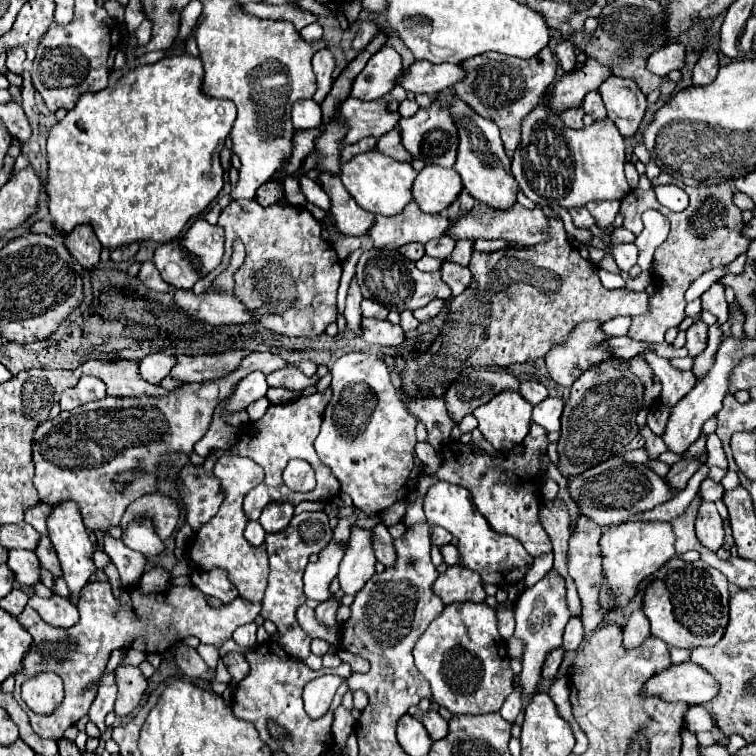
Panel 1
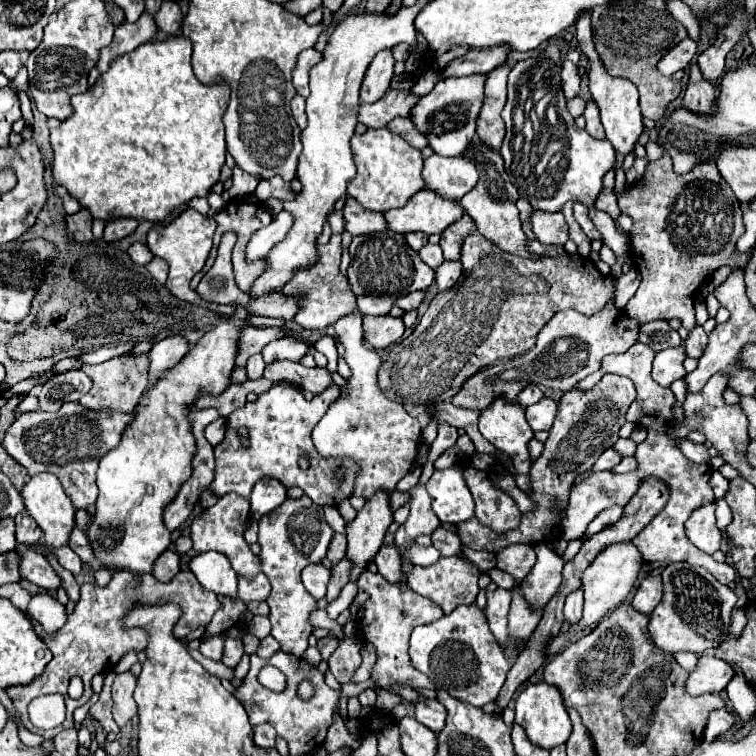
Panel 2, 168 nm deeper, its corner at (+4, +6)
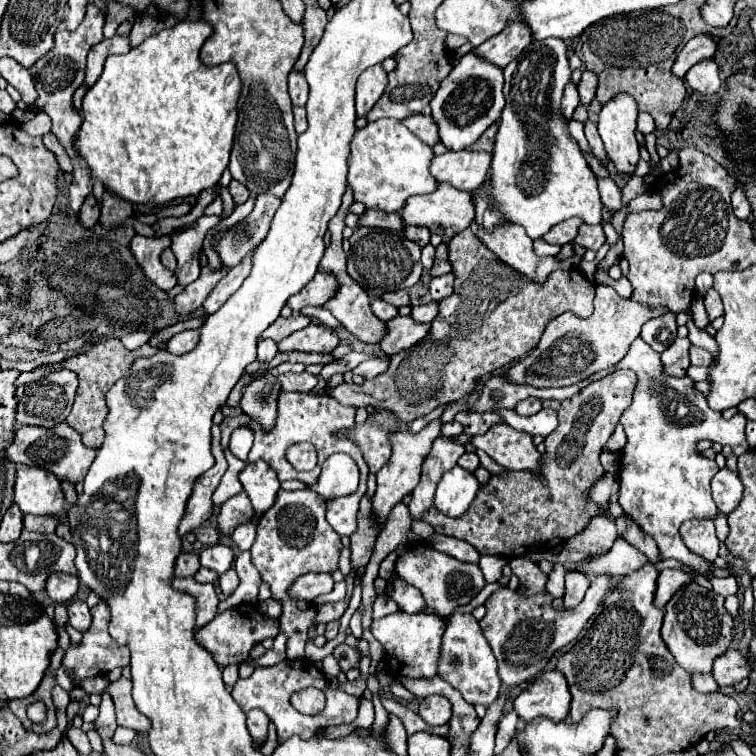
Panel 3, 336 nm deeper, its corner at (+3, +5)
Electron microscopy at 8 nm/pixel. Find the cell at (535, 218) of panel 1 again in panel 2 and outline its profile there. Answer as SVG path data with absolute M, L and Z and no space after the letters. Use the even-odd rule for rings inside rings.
M531 212L531 230L541 244L557 244L563 246L567 242L567 224L561 212Z

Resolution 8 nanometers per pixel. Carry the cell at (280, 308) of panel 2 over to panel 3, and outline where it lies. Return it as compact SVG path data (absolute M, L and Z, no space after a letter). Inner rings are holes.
M318 271L314 275L312 283L308 283L308 287L304 287L304 291L300 291L288 299L288 305L292 307L292 311L300 311L306 305L324 305L328 299L332 299L332 295L336 295L338 287L340 285L336 283L336 277L332 273Z

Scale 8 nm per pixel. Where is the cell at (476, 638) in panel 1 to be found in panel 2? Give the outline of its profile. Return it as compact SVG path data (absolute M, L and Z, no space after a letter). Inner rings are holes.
M475 604L457 606L451 614L445 614L435 622L417 626L411 632L409 656L411 664L419 672L429 676L437 688L447 690L447 694L451 694L453 698L477 708L483 708L487 702L497 698L511 670L503 648L495 642L495 636L487 626L485 612Z

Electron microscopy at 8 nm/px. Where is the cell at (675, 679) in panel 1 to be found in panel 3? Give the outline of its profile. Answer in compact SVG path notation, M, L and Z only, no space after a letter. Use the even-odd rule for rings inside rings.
M728 649L722 657L718 657L714 661L714 679L720 687L726 687L726 685L734 685L742 679L746 679L752 671L752 665L750 665L750 659L744 657L738 649Z

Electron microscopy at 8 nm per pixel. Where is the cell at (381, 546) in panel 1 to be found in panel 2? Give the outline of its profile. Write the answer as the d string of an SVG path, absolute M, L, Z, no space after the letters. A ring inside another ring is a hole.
M383 544L379 554L375 556L375 564L379 568L379 574L385 576L391 584L403 582L403 574L401 574L401 560L399 560L399 552L395 548L395 544Z

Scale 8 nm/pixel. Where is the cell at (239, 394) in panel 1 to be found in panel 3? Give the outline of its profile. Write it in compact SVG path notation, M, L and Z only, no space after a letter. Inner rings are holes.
M262 339L258 343L258 361L260 363L270 363L276 353L278 353L278 345L274 339Z

